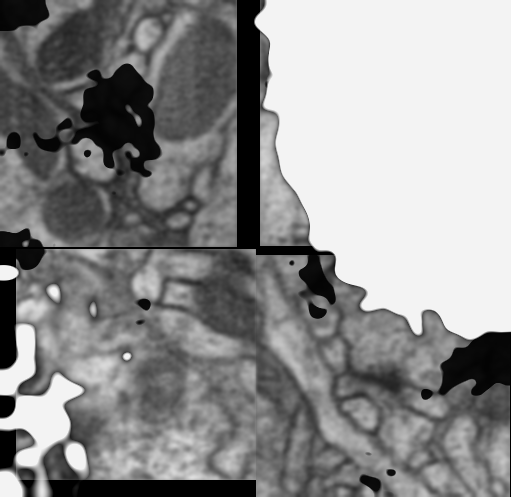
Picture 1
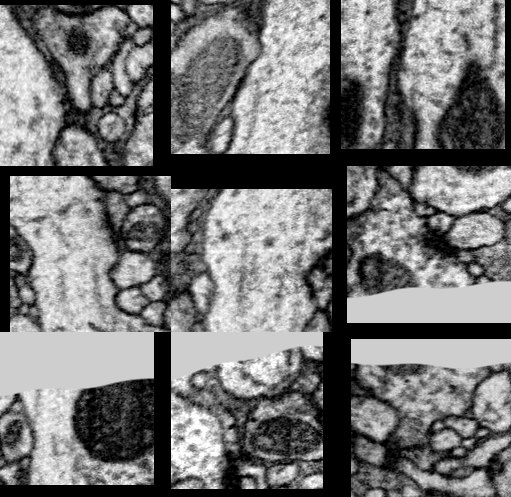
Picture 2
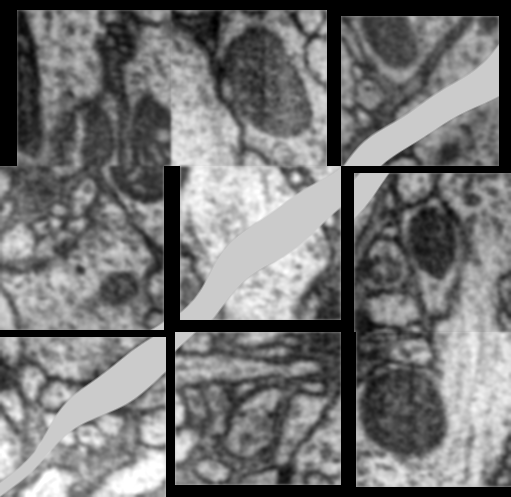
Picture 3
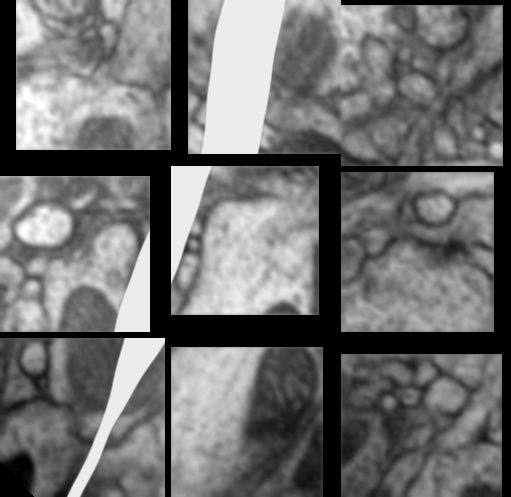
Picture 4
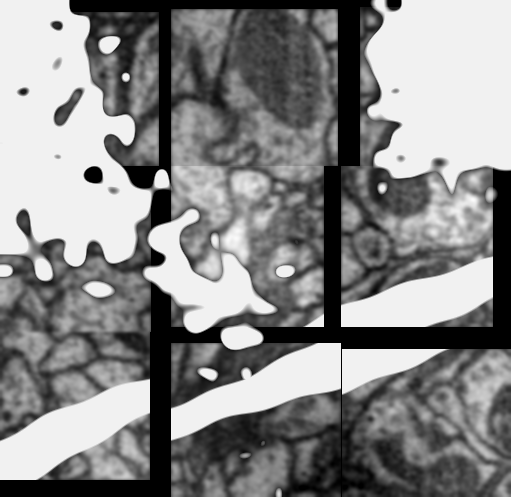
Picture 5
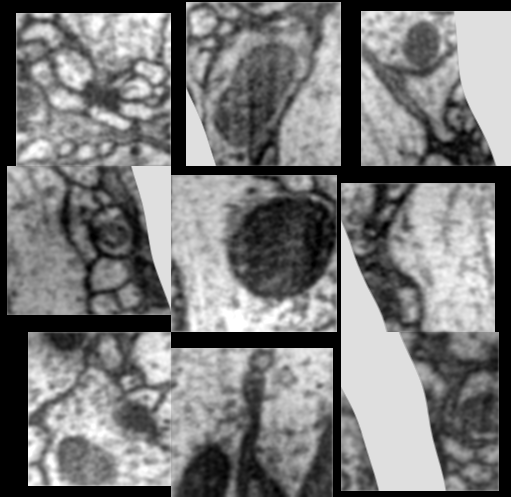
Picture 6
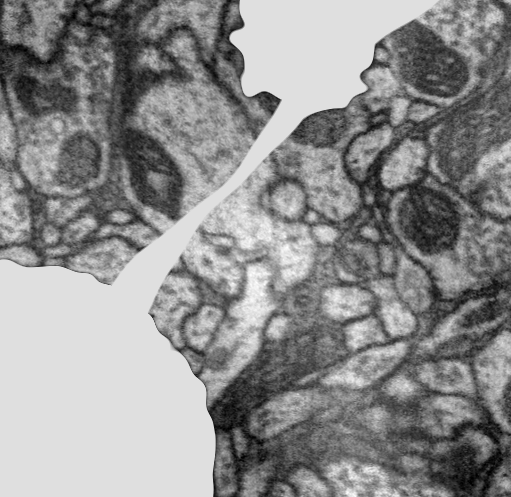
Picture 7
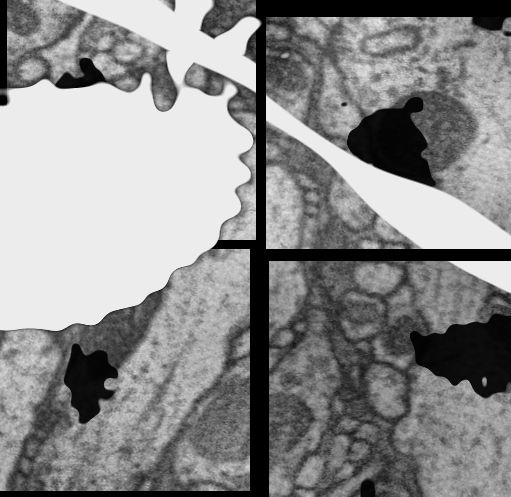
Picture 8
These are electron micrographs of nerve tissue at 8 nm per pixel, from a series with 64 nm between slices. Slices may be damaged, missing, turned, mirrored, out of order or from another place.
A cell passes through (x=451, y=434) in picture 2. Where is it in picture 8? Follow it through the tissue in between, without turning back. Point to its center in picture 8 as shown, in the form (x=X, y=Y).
(x=125, y=51)

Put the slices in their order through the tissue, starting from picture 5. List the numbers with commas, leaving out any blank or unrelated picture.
5, 7, 1, 4, 3, 8, 6, 2

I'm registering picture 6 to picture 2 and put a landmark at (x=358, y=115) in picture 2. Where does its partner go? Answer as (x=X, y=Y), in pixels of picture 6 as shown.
(x=213, y=494)

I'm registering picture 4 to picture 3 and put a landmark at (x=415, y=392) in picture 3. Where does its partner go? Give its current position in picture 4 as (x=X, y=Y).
(x=282, y=62)

